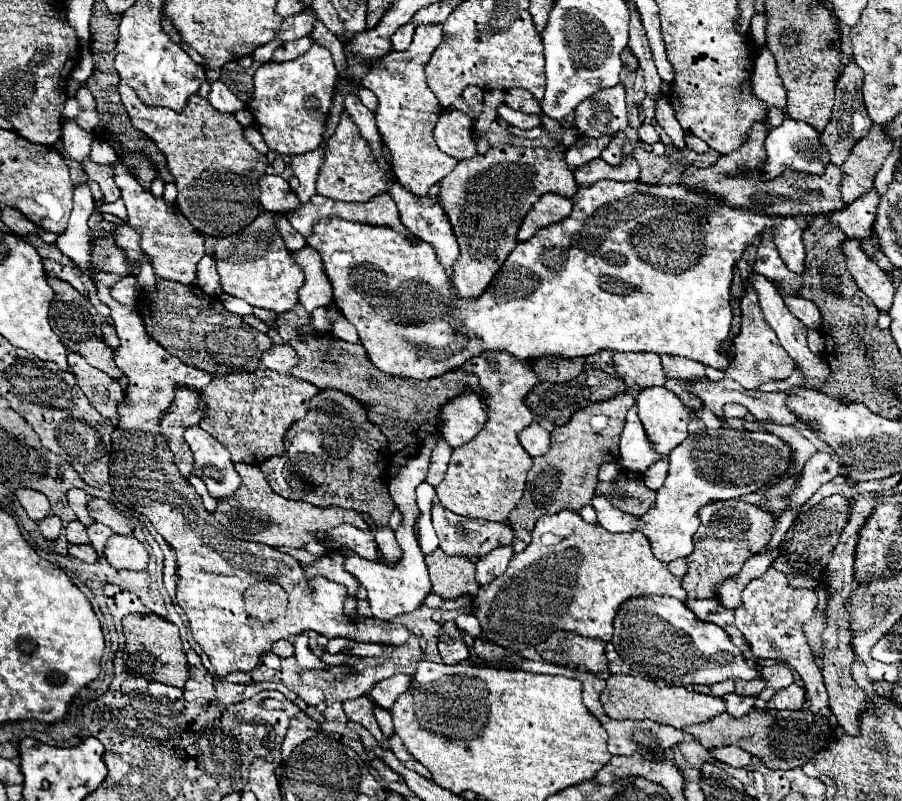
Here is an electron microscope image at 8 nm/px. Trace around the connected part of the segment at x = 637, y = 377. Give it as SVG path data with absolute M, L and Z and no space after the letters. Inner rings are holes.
M614 352L612 364L622 380L632 380L640 388L664 386L666 374L654 352Z

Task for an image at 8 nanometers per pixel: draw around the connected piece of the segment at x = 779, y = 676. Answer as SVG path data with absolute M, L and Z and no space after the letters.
M782 662L772 664L772 666L762 666L762 678L766 680L766 688L764 688L764 692L760 694L760 698L762 698L764 702L768 702L778 690L788 688L788 686L794 682L792 670L790 670L786 664L782 664Z

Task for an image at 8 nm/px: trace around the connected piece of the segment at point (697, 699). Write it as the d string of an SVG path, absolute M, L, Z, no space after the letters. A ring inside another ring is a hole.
M610 674L606 678L606 688L600 694L600 702L604 706L604 712L614 720L650 718L658 724L668 724L668 726L674 726L678 730L682 730L690 724L706 722L706 720L724 712L724 700L722 698L704 696L704 694L690 692L686 688L674 688L674 686L658 688L652 680L638 678L638 676L626 676L626 674Z

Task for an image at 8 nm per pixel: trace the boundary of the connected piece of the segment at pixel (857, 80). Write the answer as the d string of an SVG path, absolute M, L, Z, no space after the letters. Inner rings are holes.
M850 60L850 64L844 68L838 84L836 84L836 104L834 104L834 112L832 112L832 120L828 122L826 130L822 132L822 144L830 150L830 160L836 166L842 166L846 156L850 154L850 150L854 148L854 144L864 138L870 128L872 128L872 120L864 108L862 102L862 68L854 64L854 60Z

